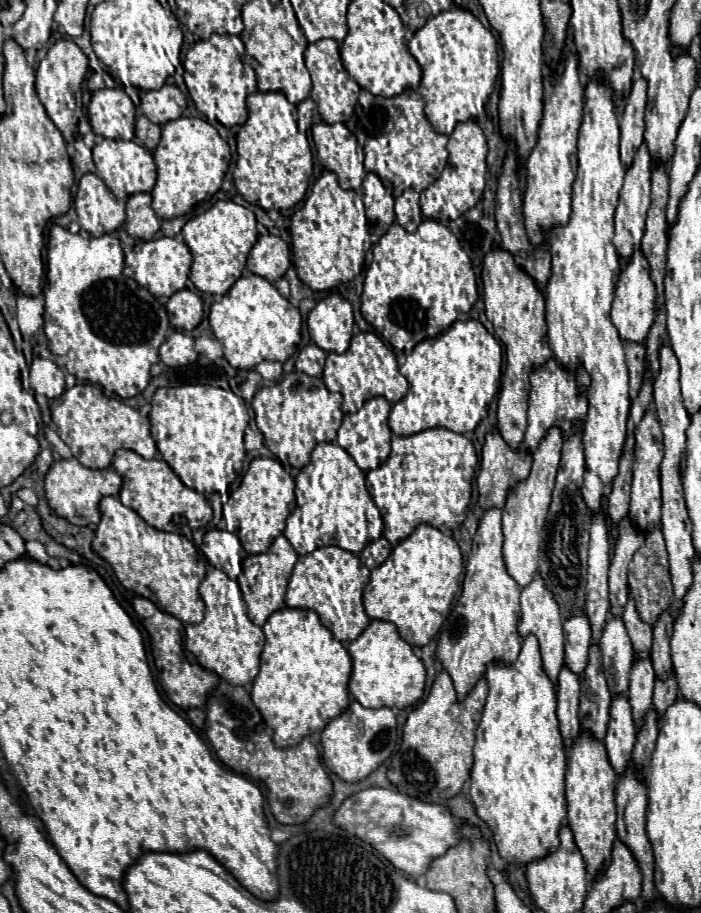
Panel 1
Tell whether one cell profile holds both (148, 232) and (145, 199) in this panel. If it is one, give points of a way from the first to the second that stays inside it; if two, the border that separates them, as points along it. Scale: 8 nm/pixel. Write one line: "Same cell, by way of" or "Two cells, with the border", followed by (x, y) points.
Same cell, by way of (133, 208)

